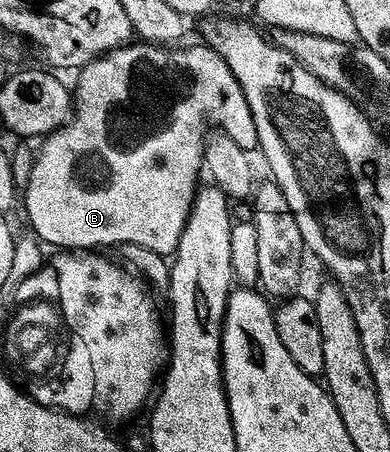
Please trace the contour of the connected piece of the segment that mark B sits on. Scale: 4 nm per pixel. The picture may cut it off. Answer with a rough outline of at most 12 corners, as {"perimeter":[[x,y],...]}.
{"perimeter":[[204,42],[80,69],[23,184],[57,250],[172,257],[205,124],[258,147]]}

